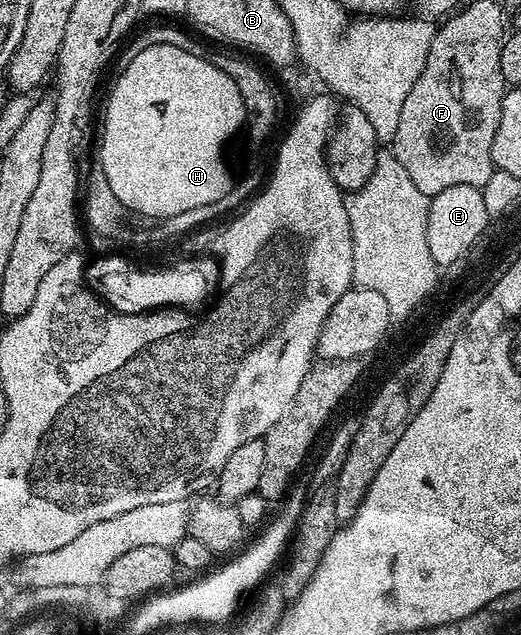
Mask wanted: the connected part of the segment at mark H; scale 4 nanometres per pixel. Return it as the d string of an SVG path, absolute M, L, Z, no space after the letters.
M159 44L158 46L146 46L146 50L132 52L132 61L120 72L120 77L116 80L116 85L112 88L112 93L108 96L108 105L104 108L104 133L100 136L100 156L98 162L102 170L106 170L106 182L110 182L110 190L114 190L114 195L118 202L124 204L129 213L137 212L140 216L160 216L167 218L177 216L186 210L193 210L194 207L206 206L207 203L215 202L222 198L224 194L231 190L234 183L234 176L228 173L228 164L224 161L224 143L235 134L241 131L245 123L244 106L239 88L218 66L214 66L200 52L190 54L186 50L178 50L178 46L169 44Z

